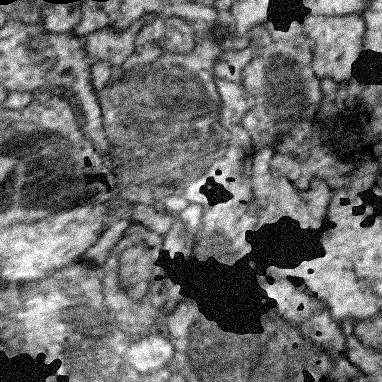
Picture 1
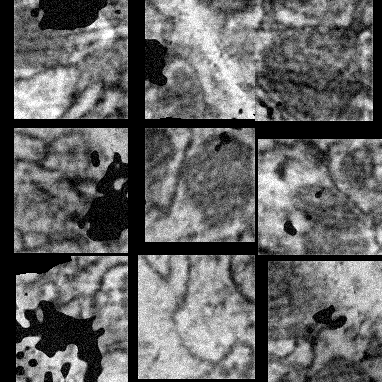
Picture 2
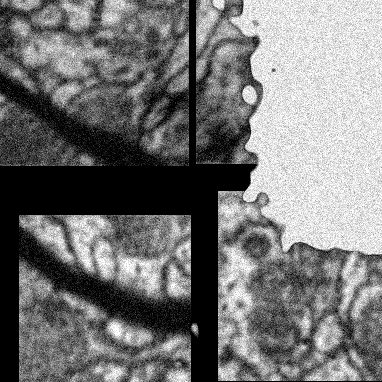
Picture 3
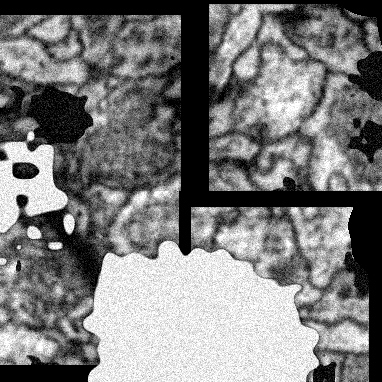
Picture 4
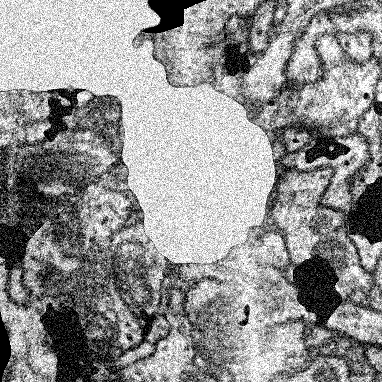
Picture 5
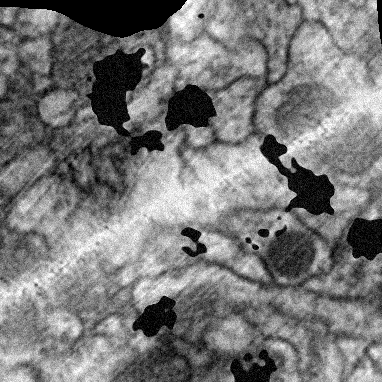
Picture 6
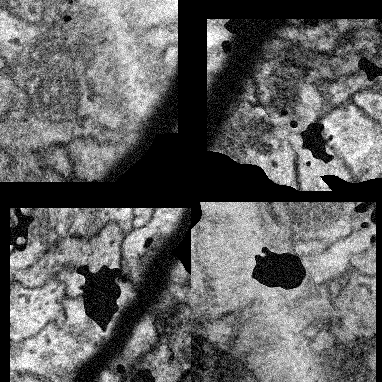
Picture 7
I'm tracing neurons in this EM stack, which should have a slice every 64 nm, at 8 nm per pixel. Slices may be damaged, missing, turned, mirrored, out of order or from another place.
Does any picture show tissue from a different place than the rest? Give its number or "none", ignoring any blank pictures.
none

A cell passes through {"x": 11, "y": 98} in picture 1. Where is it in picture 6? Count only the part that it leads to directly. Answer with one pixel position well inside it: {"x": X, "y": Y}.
{"x": 6, "y": 61}

